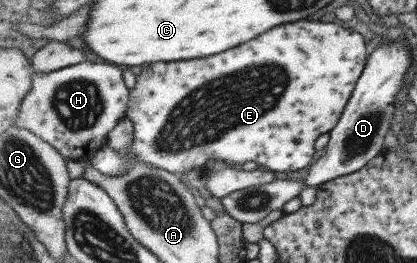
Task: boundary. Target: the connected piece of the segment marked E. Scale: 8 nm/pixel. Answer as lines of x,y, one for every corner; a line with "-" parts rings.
305,18
279,25
251,41
214,56
151,64
149,68
137,76
135,87
130,91
130,107
126,115
134,123
135,128
135,141
132,149
128,153
120,153
120,151
115,151
106,145
92,156
91,163
95,169
107,177
121,177
127,173
127,169
131,165
137,165
137,162
145,162
147,165
157,167
157,169
165,169
169,173
180,175
188,171
203,169
205,163
211,159
221,159
229,166
242,166
247,161
254,161
259,168
271,169
274,172
299,171
305,167
309,169
314,164
313,157
315,157
317,139
325,133
330,133
338,124
367,62
367,47
365,47
365,39
363,39
362,33
344,25
333,25
331,22
313,21

